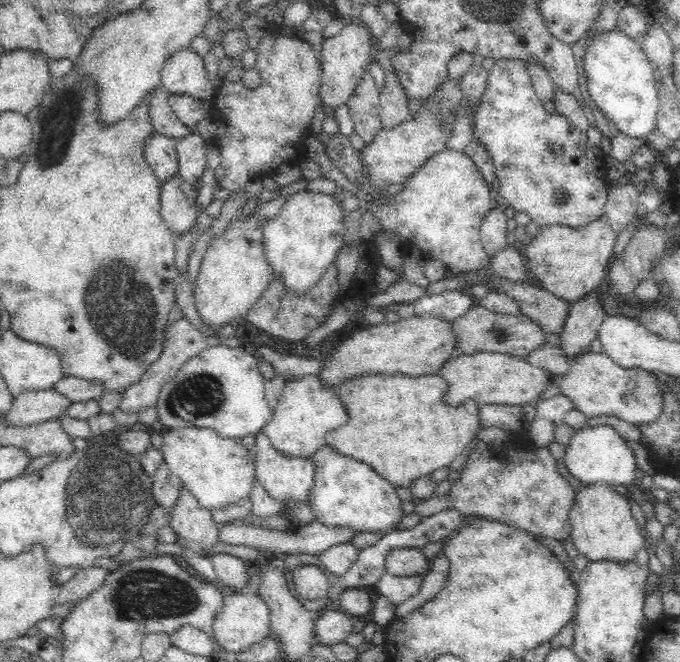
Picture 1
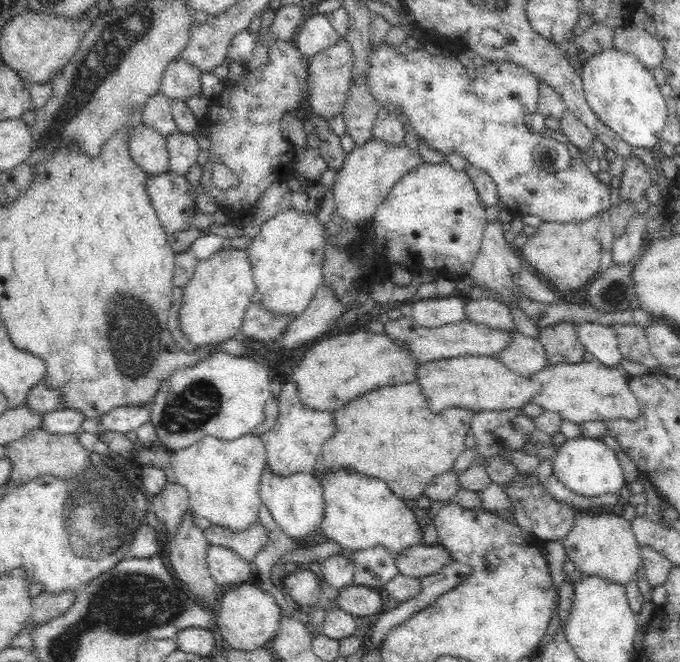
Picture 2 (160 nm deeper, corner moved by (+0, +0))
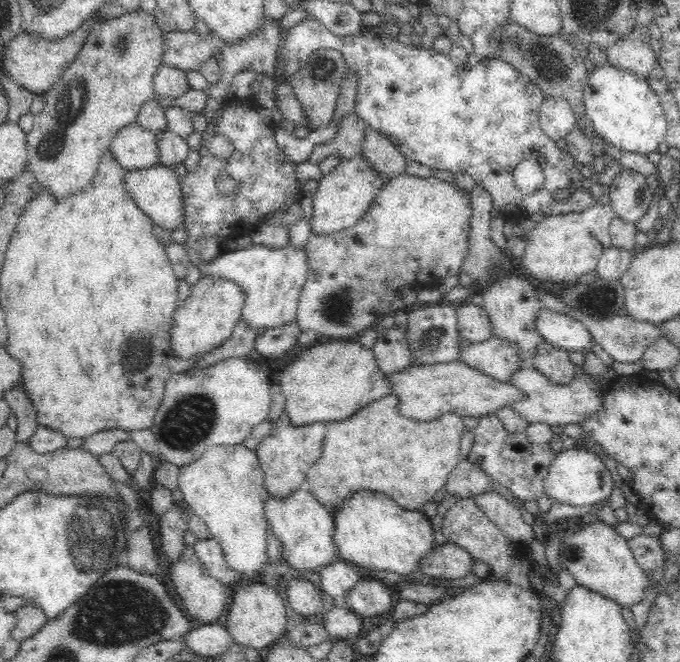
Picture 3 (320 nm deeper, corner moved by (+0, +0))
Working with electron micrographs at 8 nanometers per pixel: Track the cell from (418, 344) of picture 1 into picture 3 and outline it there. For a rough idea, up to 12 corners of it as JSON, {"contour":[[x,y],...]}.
{"contour":[[357,339],[303,349],[282,372],[294,426],[336,422],[391,394]]}

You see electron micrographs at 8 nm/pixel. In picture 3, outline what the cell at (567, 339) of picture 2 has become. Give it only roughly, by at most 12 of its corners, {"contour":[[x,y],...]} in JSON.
{"contour":[[543,340],[530,365],[554,384],[570,384],[577,366]]}

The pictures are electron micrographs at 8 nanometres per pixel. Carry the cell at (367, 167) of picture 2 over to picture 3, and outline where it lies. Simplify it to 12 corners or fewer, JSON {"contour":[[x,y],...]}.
{"contour":[[361,154],[319,180],[311,232],[332,234],[364,216],[388,178]]}

